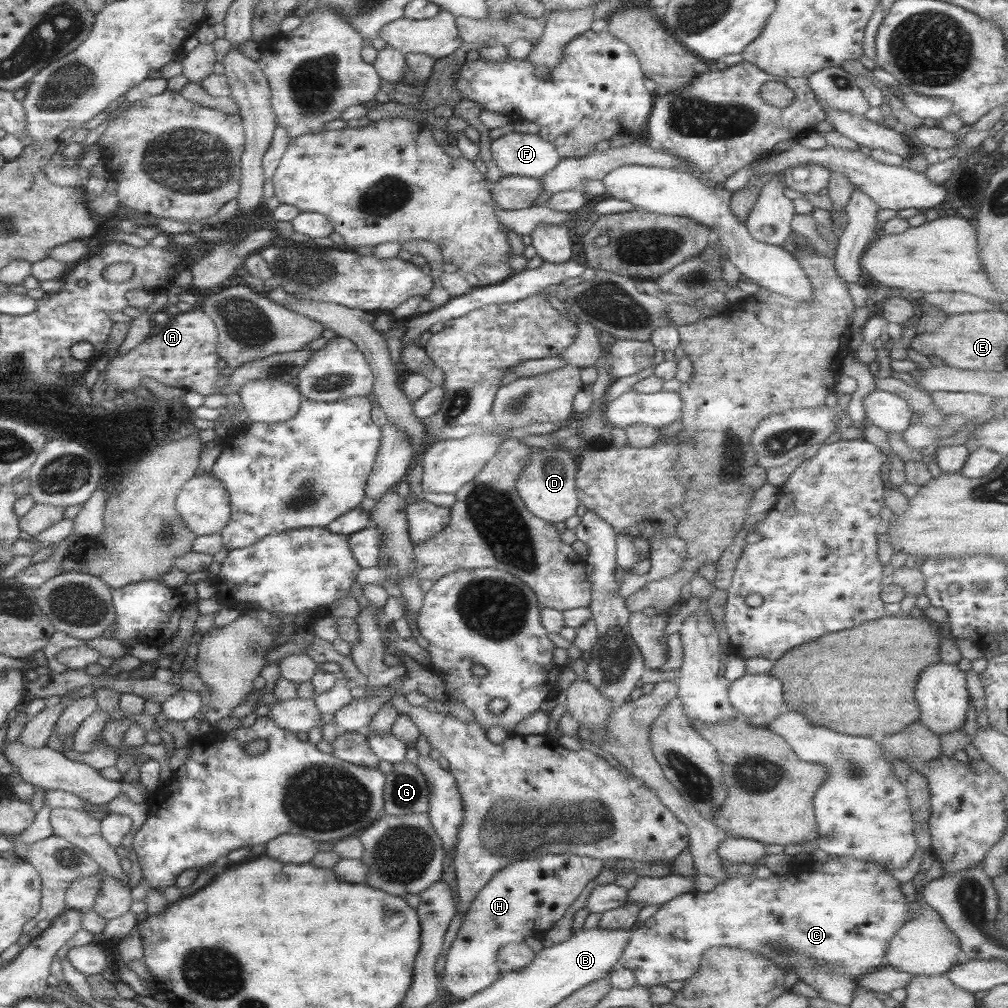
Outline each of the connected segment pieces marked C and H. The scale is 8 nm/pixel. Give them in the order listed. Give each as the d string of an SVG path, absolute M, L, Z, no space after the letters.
M830 856L826 858L826 870L828 872L813 872L796 873L793 867L794 861L788 865L788 873L785 875L771 875L764 879L755 876L742 876L728 880L728 882L720 883L714 890L710 892L688 891L678 895L676 898L664 903L655 914L643 925L635 931L631 932L630 940L622 953L619 966L632 970L637 982L636 984L642 987L653 987L666 984L666 982L678 982L678 980L688 980L695 976L699 971L699 964L701 963L702 955L709 949L718 946L732 946L734 948L741 948L742 950L749 950L758 956L763 956L768 960L773 960L784 971L794 970L799 980L804 984L811 986L822 1000L833 1002L840 1006L849 1006L853 1001L854 990L859 987L859 978L865 976L866 973L876 972L881 968L888 966L886 960L886 951L889 947L890 941L898 932L899 928L907 921L909 914L908 898L902 893L900 883L888 873L888 868L883 864L858 860L849 856Z
M545 854L518 860L502 868L475 894L452 943L444 967L442 986L452 1001L481 992L499 979L498 951L507 944L524 942L528 936L541 938L564 916L566 909L584 892L605 864L577 854Z

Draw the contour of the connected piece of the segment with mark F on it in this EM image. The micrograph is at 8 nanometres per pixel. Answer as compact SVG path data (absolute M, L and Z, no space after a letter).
M508 133L492 142L492 158L501 177L522 176L542 179L562 160L556 146L537 134Z

